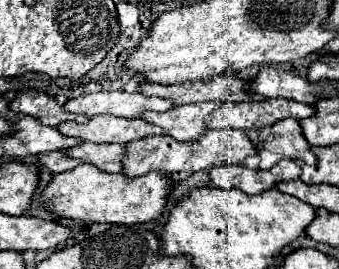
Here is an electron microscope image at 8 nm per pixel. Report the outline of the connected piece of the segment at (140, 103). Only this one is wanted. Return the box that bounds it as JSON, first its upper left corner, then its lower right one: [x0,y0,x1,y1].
[65,92,175,118]

